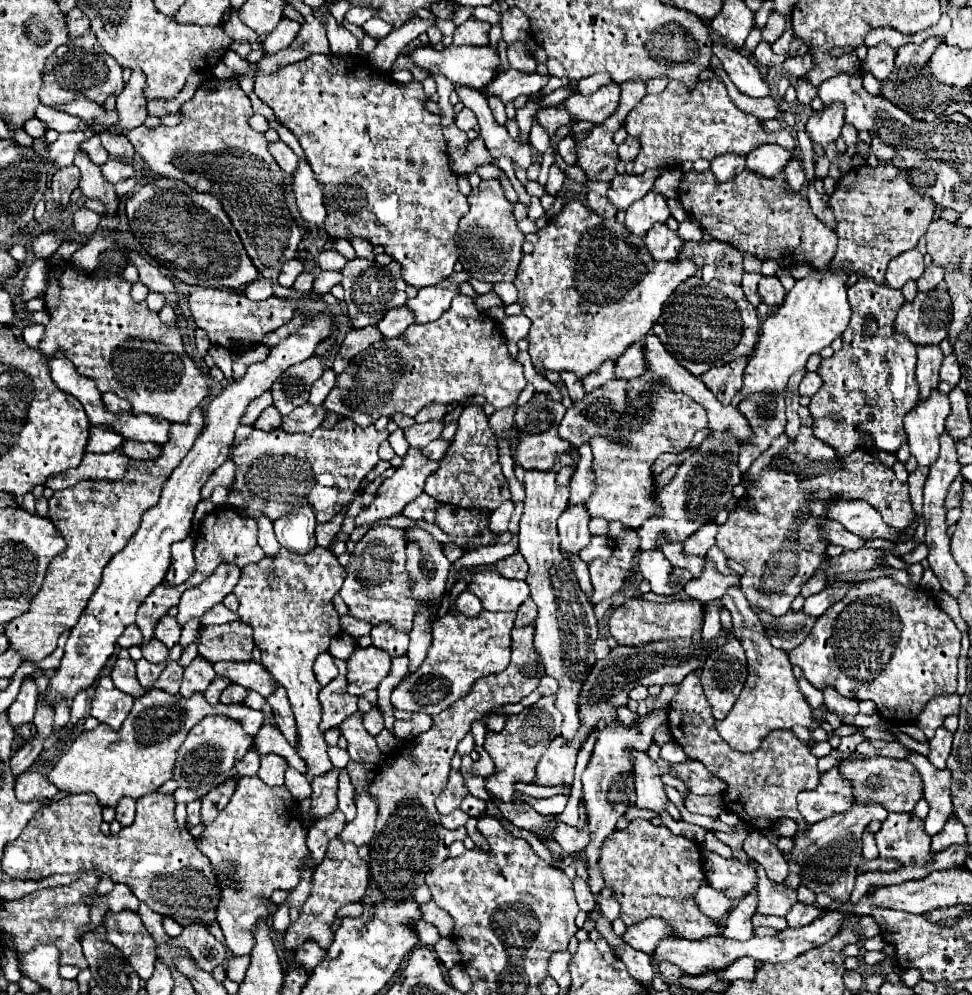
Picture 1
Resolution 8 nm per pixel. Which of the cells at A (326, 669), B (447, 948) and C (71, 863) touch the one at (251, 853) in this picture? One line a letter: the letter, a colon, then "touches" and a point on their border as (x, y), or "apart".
A: apart
B: apart
C: touches (215, 875)

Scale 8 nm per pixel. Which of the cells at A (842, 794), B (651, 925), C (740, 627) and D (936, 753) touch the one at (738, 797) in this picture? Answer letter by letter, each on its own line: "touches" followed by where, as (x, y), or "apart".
A: touches (796, 800)
B: apart
C: touches (752, 751)
D: apart

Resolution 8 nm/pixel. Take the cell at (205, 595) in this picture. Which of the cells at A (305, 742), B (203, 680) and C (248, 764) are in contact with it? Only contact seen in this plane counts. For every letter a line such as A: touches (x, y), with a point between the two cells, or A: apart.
A: touches (237, 580)
B: apart
C: apart

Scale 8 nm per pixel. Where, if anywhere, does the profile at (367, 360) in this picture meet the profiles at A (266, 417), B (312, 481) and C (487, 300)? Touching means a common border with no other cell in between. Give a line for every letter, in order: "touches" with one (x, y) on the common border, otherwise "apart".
A: apart
B: touches (355, 421)
C: touches (477, 308)

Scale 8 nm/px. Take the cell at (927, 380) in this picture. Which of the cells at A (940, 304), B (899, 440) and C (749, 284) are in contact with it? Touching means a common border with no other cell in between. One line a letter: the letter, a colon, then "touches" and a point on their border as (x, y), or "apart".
A: touches (927, 345)
B: touches (914, 374)
C: apart

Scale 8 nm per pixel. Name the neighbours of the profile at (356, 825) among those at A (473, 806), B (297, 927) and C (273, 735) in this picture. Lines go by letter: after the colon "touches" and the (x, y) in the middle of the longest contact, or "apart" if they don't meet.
A: apart
B: touches (348, 842)
C: apart

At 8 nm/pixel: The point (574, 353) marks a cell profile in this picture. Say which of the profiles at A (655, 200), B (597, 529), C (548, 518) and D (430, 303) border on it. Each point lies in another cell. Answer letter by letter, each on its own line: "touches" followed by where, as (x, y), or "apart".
A: touches (630, 231)
B: apart
C: apart
D: apart

